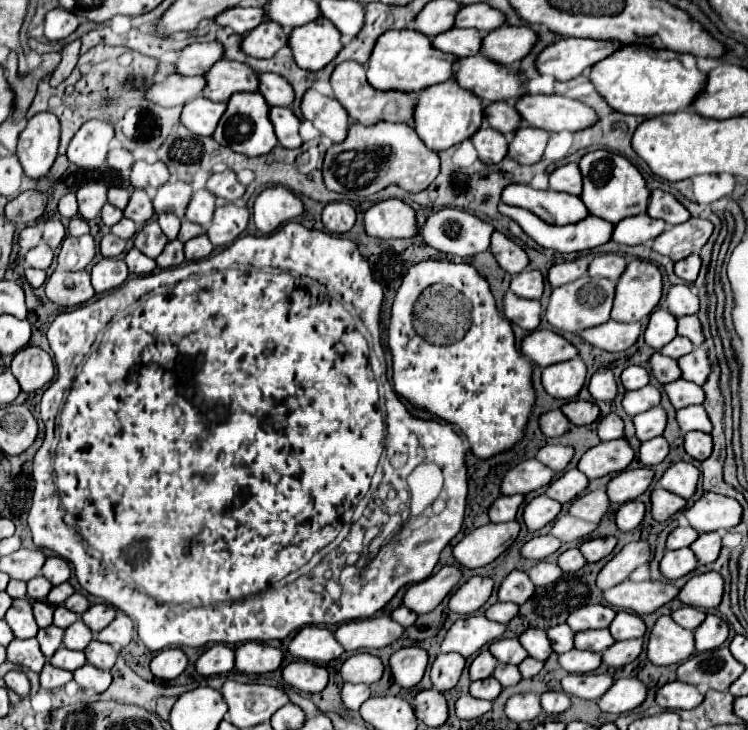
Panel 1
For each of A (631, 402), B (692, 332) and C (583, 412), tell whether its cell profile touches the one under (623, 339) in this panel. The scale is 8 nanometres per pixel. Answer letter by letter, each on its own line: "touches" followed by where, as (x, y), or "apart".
A: apart
B: apart
C: apart

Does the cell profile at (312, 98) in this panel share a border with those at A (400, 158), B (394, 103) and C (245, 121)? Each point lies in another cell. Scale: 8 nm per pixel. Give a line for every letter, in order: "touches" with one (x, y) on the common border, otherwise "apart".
A: touches (346, 135)
B: touches (344, 108)
C: apart

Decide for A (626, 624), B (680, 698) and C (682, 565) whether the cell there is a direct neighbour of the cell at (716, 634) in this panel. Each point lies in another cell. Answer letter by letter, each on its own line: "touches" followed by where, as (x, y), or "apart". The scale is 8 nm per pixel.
A: apart
B: apart
C: apart

